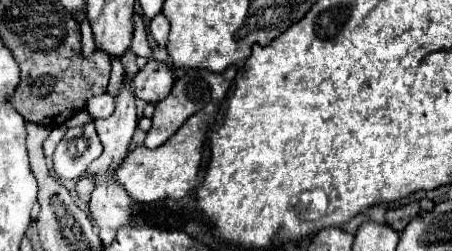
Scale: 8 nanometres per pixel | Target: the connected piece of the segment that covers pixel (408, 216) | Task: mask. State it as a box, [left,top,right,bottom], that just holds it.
[387,203,419,233]

